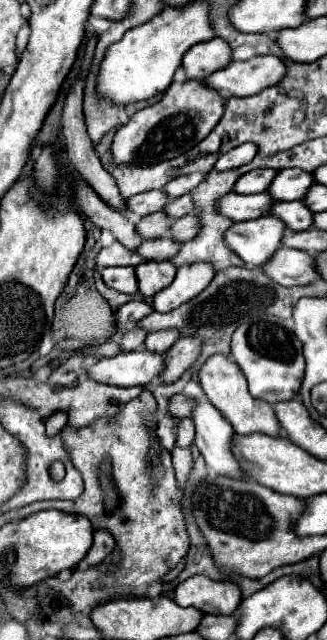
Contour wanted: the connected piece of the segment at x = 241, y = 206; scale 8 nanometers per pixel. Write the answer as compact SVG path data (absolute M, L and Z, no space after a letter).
M227 193L215 203L217 211L229 217L231 221L247 221L247 219L269 215L271 205L273 205L273 199L269 197L269 193L253 193L253 195Z

